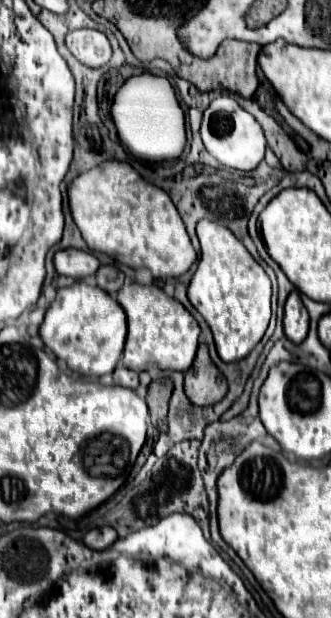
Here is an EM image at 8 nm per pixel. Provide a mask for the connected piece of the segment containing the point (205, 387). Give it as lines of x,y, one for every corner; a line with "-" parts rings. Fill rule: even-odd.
199,344
197,358
185,372
185,394
195,406
213,406
227,394
227,380
213,364
207,344

